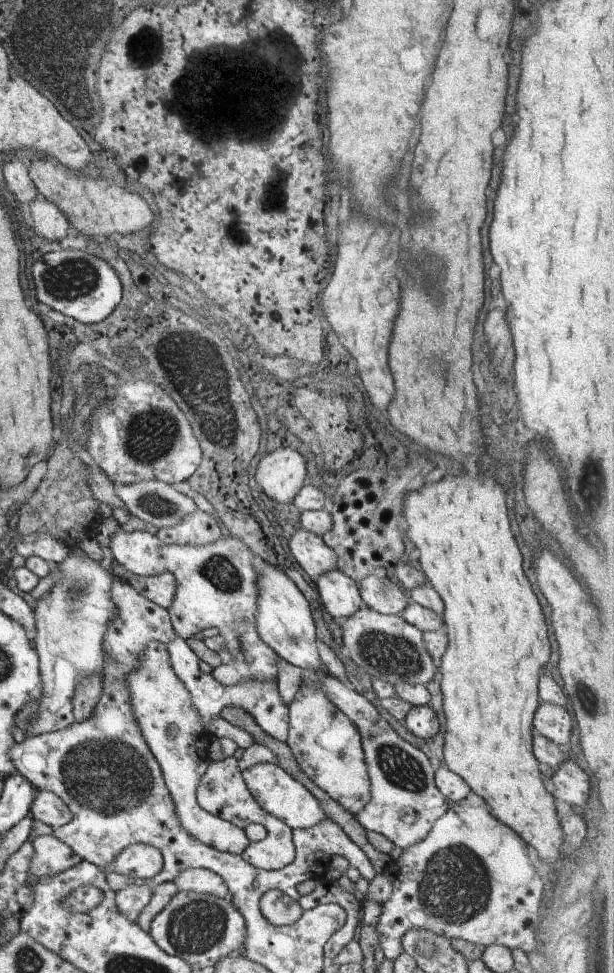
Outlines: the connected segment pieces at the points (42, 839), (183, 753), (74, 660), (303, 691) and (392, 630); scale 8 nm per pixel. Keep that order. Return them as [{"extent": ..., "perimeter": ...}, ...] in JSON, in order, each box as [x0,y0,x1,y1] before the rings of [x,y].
[{"extent":[27,834,81,888],"perimeter":[[[53,834],[38,835],[27,847],[34,852],[28,868],[28,887],[34,888],[40,878],[56,876],[81,861],[78,854]]]},{"extent":[126,642,250,855],"perimeter":[[[149,642],[148,646],[145,646],[140,666],[126,676],[126,686],[134,718],[150,752],[158,761],[182,828],[190,836],[212,848],[241,855],[250,844],[245,829],[238,828],[198,806],[196,791],[212,761],[208,752],[213,735],[204,728],[202,718],[192,704],[190,692],[176,676],[164,643]]]},{"extent":[27,551,116,736],"perimeter":[[[71,551],[68,556],[56,568],[58,570],[58,582],[54,588],[50,588],[42,594],[36,602],[34,616],[36,616],[36,638],[34,638],[35,649],[39,658],[40,680],[42,680],[42,696],[40,696],[39,706],[41,711],[32,719],[32,724],[27,730],[34,736],[44,733],[52,733],[64,729],[76,722],[72,713],[72,697],[76,692],[76,684],[82,680],[90,678],[92,674],[99,676],[102,681],[104,676],[104,634],[108,630],[110,620],[116,616],[116,605],[110,598],[110,588],[112,588],[113,577],[110,572],[106,572],[98,561],[87,556],[74,556]]]},{"extent":[286,680,371,816],"perimeter":[[[316,680],[302,682],[289,706],[289,736],[286,740],[290,752],[298,762],[304,762],[304,774],[319,786],[344,810],[356,816],[371,797],[362,739],[355,724],[330,702],[328,696],[316,688]]]},{"extent":[340,606,439,685],"perimeter":[[[363,606],[340,623],[343,646],[350,652],[350,658],[371,678],[384,679],[391,684],[409,682],[425,685],[439,669],[424,646],[423,632],[406,622],[401,615],[386,615]]]}]

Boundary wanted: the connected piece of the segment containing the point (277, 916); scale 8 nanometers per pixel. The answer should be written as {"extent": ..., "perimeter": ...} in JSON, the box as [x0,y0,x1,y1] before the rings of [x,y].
{"extent":[259,889,304,926],"perimeter":[[[270,889],[264,892],[260,898],[259,907],[262,916],[272,926],[296,924],[296,920],[300,920],[304,912],[298,900],[278,889]]]}

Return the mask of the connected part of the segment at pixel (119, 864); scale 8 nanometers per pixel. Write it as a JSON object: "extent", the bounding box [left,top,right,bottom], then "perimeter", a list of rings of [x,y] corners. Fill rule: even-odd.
{"extent":[106,843,163,879],"perimeter":[[[142,843],[131,844],[122,850],[106,872],[116,872],[131,879],[152,878],[163,867],[162,853],[157,848]]]}

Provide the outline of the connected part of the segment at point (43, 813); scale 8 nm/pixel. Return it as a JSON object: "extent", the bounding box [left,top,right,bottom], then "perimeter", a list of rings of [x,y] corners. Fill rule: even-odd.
{"extent":[30,789,72,830],"perimeter":[[[46,789],[37,791],[30,810],[36,821],[43,822],[55,830],[72,820],[72,812],[56,793]]]}

